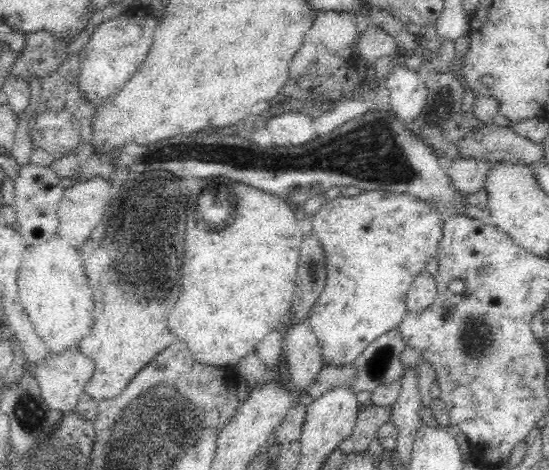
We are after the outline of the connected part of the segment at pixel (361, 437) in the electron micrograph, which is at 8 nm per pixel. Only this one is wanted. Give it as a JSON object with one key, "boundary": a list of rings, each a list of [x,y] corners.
{"boundary":[[[361,406],[356,417],[356,422],[350,436],[347,436],[337,448],[345,452],[356,451],[361,453],[367,450],[369,442],[376,436],[379,428],[390,421],[392,406]]]}

